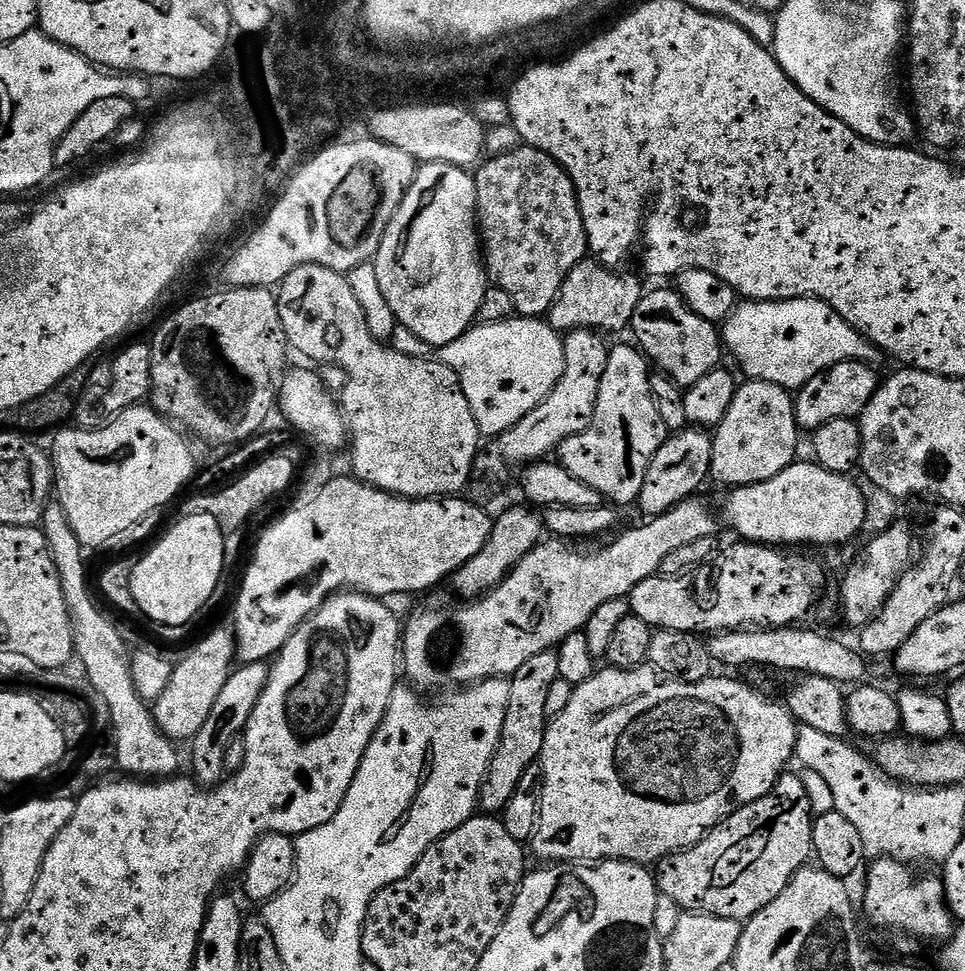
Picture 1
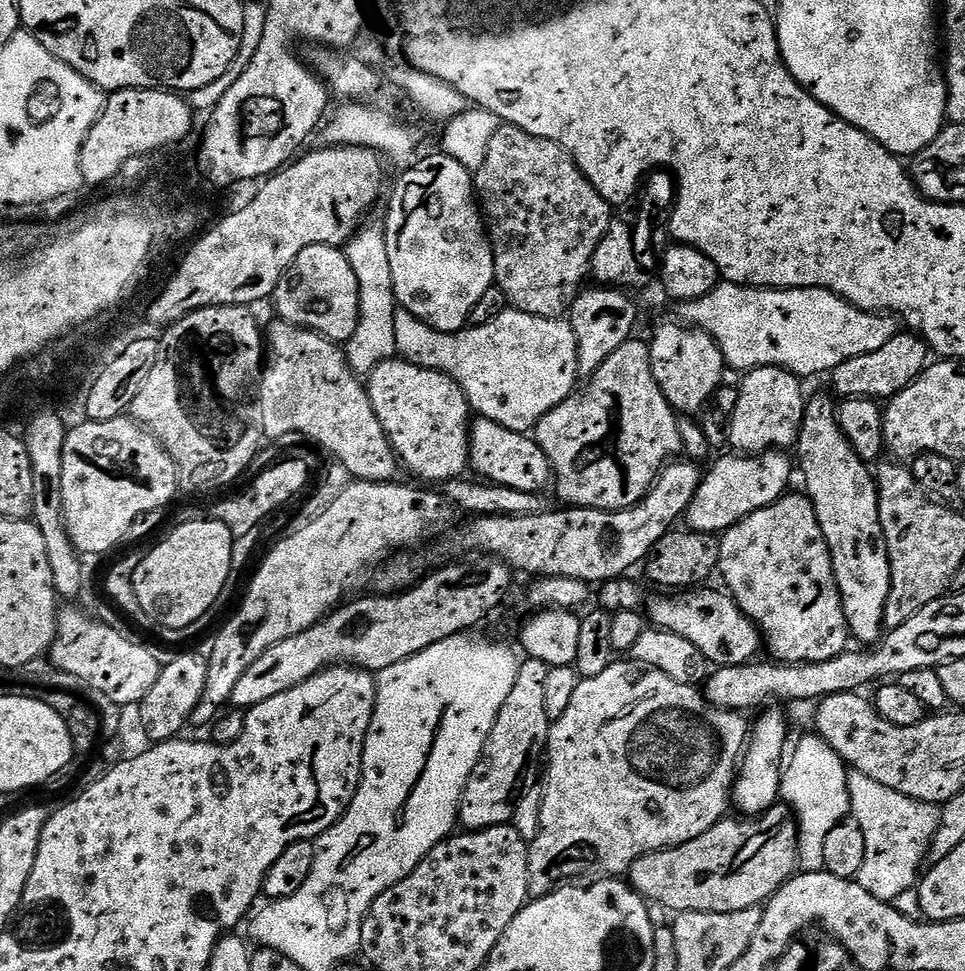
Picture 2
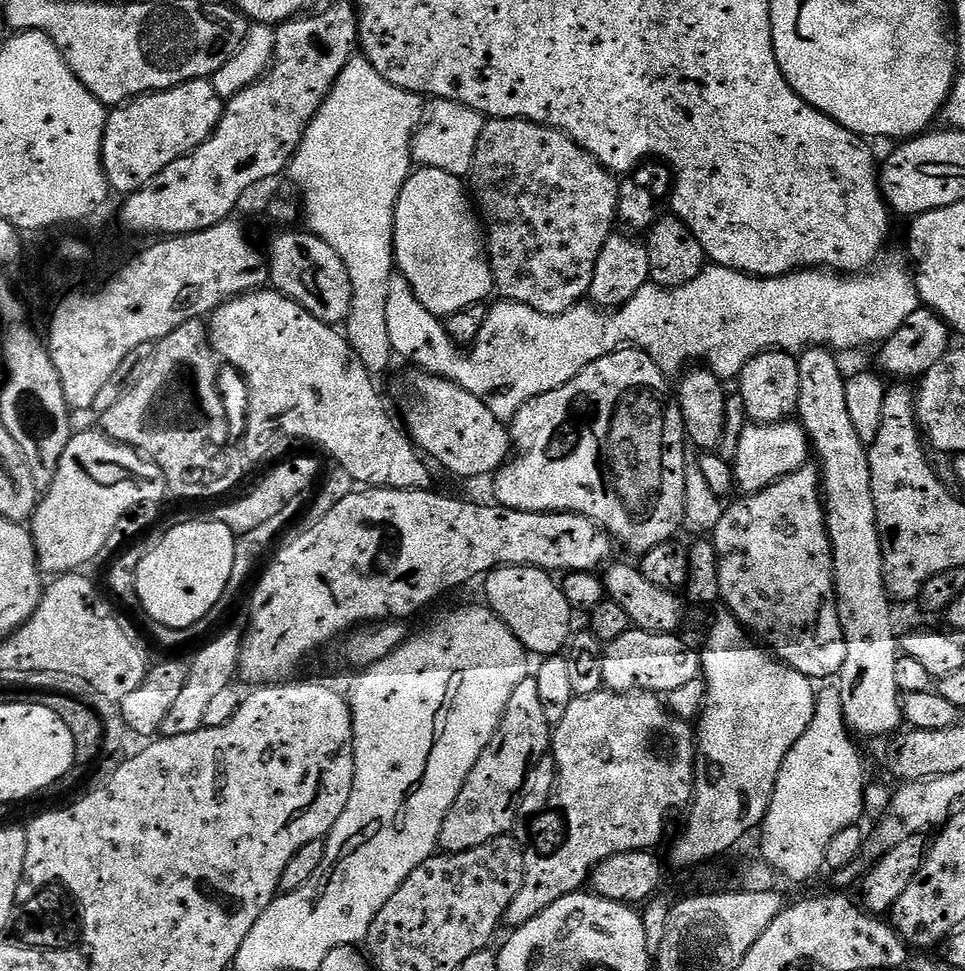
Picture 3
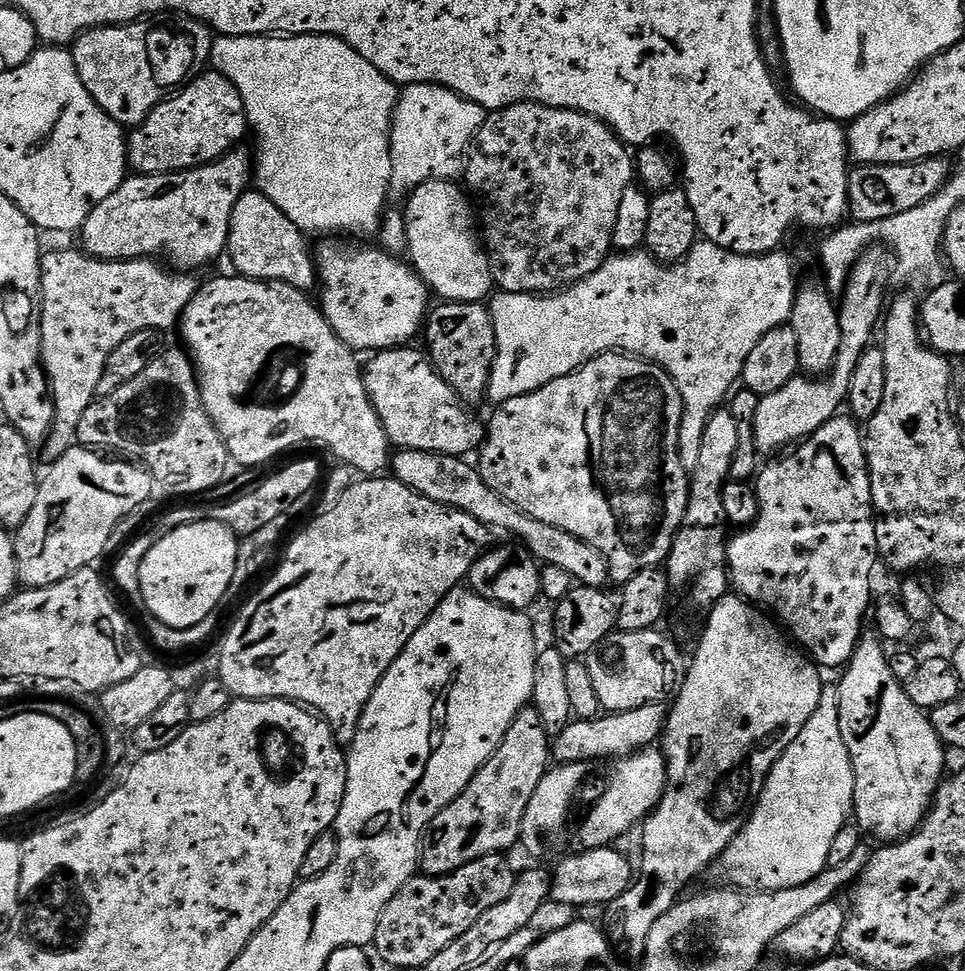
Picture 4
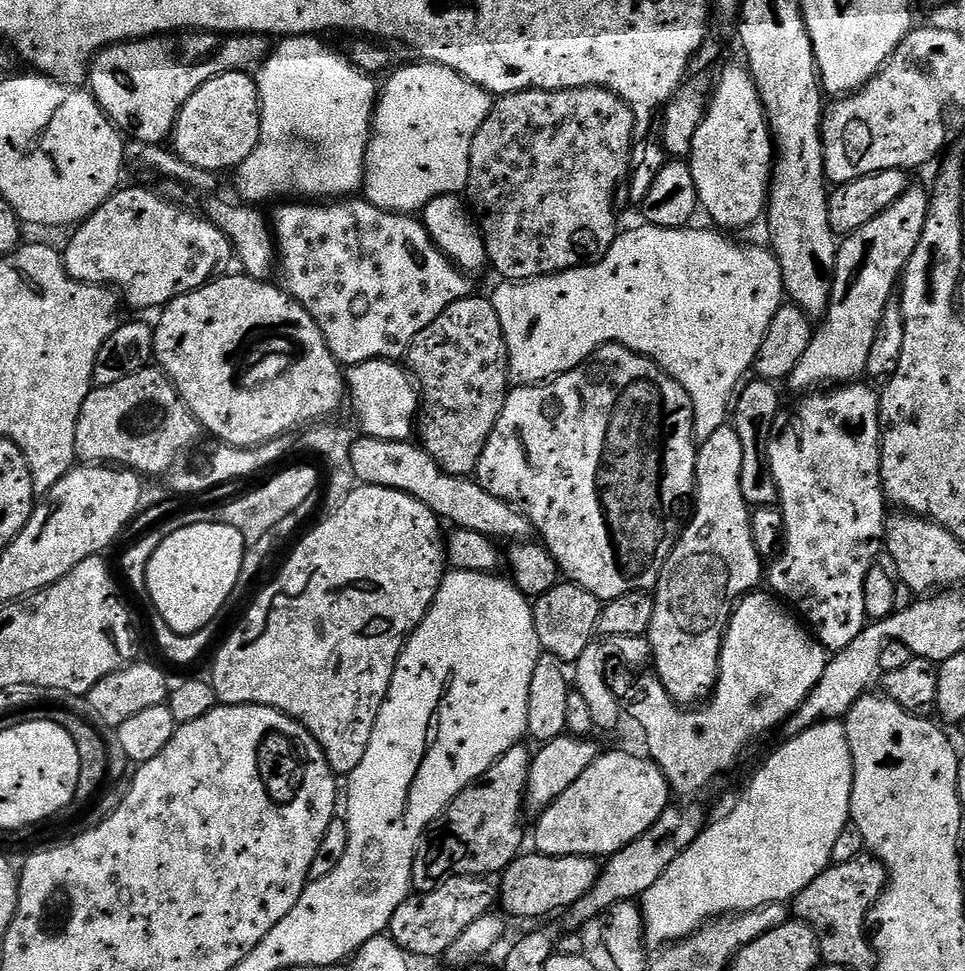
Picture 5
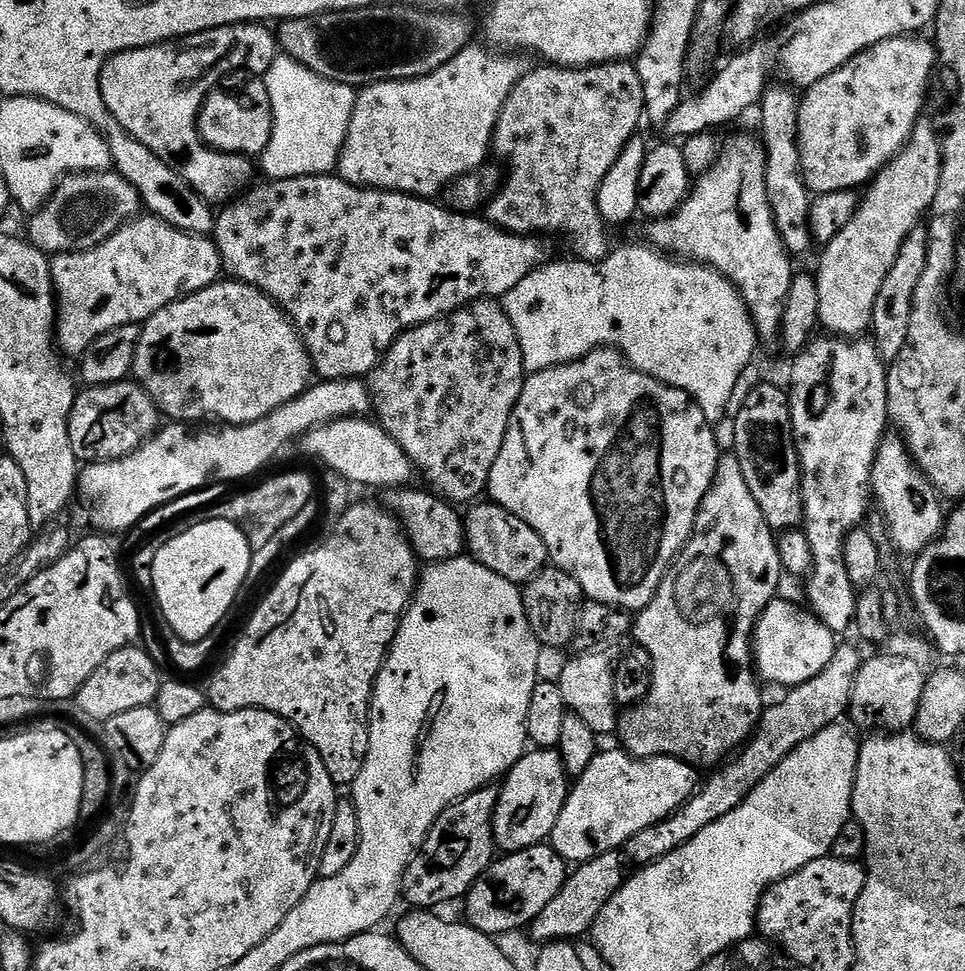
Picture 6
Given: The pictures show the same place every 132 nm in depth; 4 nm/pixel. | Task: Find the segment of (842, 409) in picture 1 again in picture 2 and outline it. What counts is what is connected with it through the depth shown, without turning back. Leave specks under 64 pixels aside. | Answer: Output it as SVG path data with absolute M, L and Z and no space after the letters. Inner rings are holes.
M900 330L894 338L890 338L890 342L886 342L886 346L874 350L874 354L862 354L858 358L850 358L833 368L830 373L833 388L831 391L845 400L866 398L887 402L902 390L906 390L906 386L913 384L924 373L929 363L928 343L911 331Z

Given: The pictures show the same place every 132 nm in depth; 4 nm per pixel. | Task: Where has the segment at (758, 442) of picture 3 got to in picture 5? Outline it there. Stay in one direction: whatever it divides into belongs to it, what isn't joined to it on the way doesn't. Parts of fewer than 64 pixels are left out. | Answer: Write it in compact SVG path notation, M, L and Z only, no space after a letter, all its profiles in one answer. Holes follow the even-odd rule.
M910 186L894 206L882 210L874 222L866 222L862 230L854 230L839 241L828 309L815 329L810 346L806 346L806 354L802 354L798 366L788 375L787 387L799 394L808 394L819 389L816 388L819 384L843 386L865 375L870 346L874 346L884 308L893 299L910 254L914 254L918 238L922 238L929 199L925 189L923 192Z

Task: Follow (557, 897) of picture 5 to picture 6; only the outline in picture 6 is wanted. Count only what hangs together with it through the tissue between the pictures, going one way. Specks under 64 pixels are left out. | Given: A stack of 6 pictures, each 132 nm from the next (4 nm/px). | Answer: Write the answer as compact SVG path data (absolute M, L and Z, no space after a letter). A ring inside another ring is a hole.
M548 842L501 855L482 873L478 882L474 882L463 901L467 923L493 938L500 938L503 932L527 929L554 899L554 894L562 890L568 881L569 871L569 865Z

